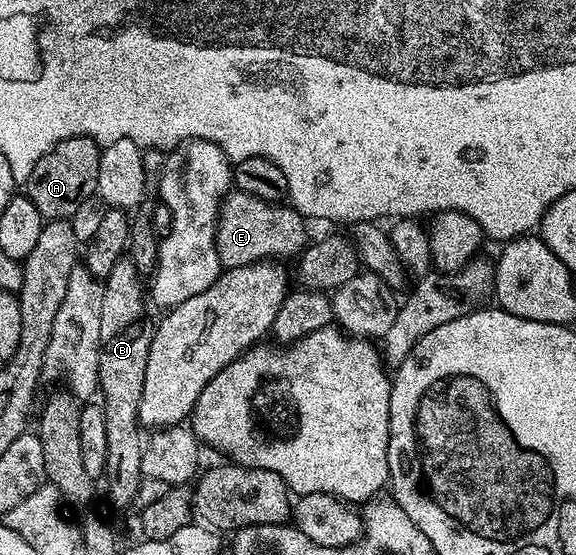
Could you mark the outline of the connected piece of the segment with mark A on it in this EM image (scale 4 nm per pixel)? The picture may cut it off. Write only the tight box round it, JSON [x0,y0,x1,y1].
[23,138,102,220]

